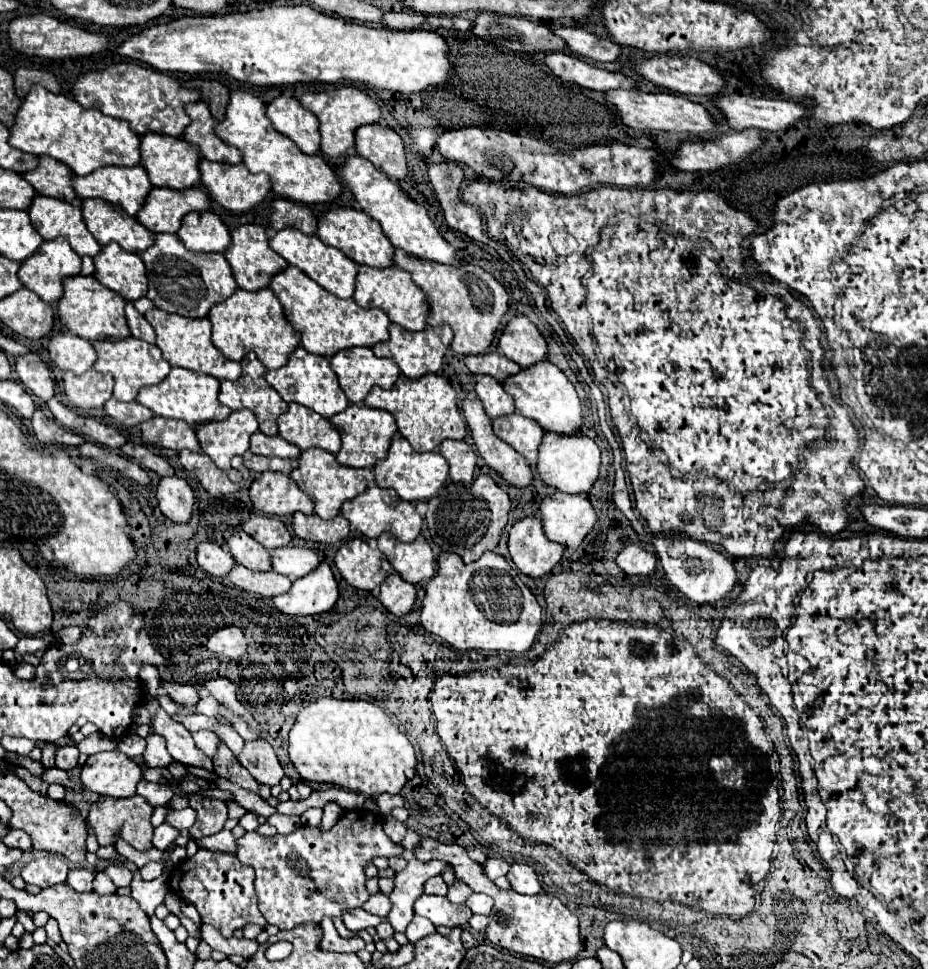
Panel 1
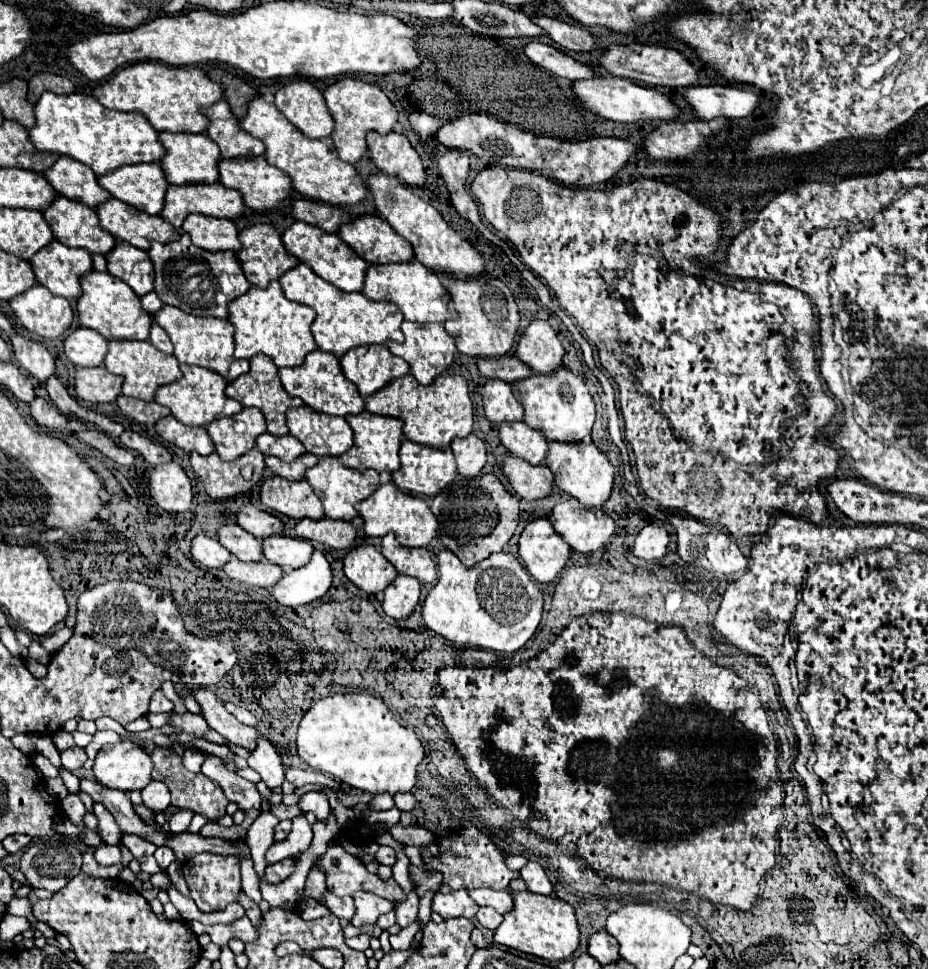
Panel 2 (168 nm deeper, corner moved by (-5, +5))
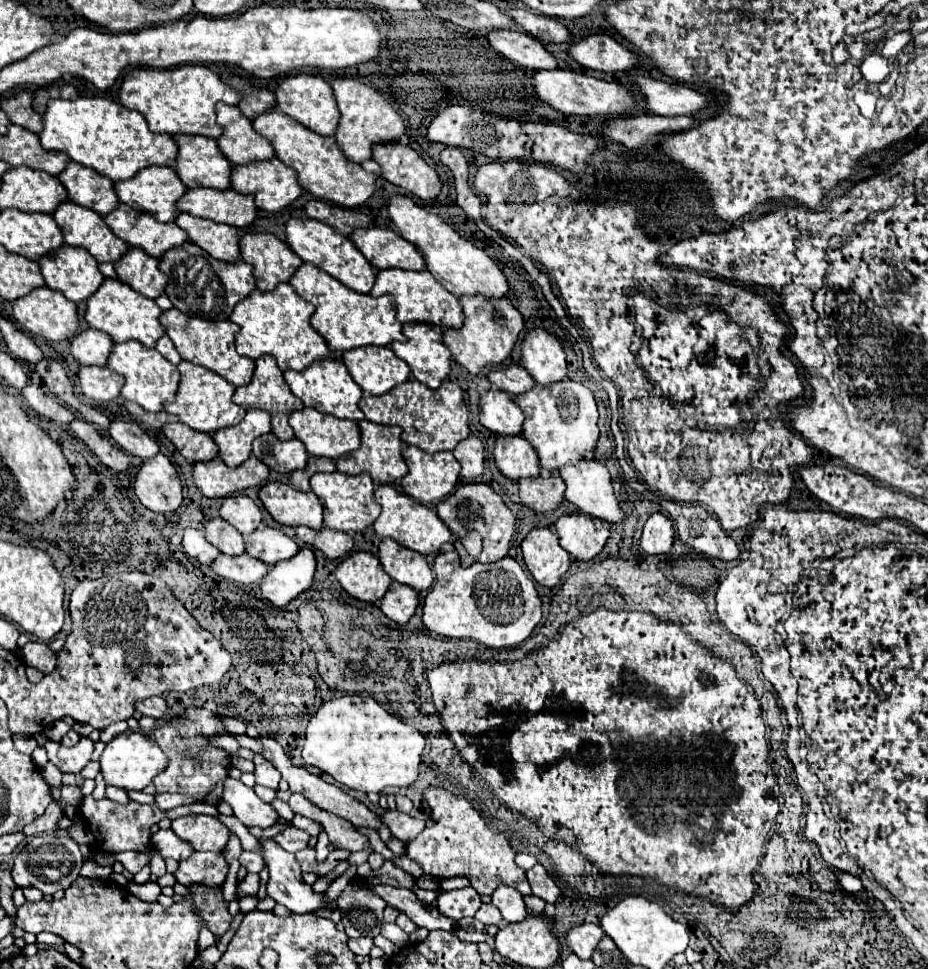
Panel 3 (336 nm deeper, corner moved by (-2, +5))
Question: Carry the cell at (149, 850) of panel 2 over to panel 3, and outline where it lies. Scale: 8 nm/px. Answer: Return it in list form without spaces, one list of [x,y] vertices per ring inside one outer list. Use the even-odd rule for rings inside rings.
[[[91,795],[89,797],[83,797],[81,805],[79,805],[79,813],[81,817],[85,819],[89,831],[93,833],[95,841],[97,841],[97,847],[105,853],[121,853],[121,851],[147,851],[149,849],[149,837],[151,837],[151,825],[159,823],[165,817],[170,820],[185,816],[204,814],[217,817],[219,814],[217,806],[209,805],[203,802],[197,802],[195,804],[176,807],[169,811],[161,811],[157,807],[157,803],[151,803],[151,805],[139,805],[139,803],[133,803],[129,801],[127,805],[121,805],[121,803],[115,803],[111,799],[93,799]]]

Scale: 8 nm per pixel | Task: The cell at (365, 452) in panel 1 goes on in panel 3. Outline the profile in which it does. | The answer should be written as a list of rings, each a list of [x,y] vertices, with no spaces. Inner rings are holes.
[[[367,419],[359,421],[361,427],[361,447],[353,453],[347,453],[335,461],[337,471],[347,473],[347,475],[359,475],[359,473],[369,473],[373,481],[393,483],[407,473],[407,463],[401,455],[401,429],[399,427],[389,427],[389,425],[377,425]]]

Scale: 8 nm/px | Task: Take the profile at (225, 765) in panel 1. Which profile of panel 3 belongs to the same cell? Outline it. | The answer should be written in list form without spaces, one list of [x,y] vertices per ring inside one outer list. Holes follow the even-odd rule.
[[[149,697],[143,703],[135,705],[135,709],[143,715],[149,715],[149,717],[157,719],[157,721],[163,721],[163,713],[167,711],[167,707],[163,703],[163,697]]]

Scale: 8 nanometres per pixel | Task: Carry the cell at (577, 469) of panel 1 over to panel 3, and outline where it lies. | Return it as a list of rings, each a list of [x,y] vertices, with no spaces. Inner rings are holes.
[[[579,461],[579,465],[559,469],[565,479],[565,499],[581,513],[607,523],[619,523],[625,513],[613,493],[611,475],[601,461]]]

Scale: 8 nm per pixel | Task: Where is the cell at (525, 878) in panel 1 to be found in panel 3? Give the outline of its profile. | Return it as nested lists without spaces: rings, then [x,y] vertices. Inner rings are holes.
[[[535,865],[533,869],[529,869],[527,879],[533,889],[533,895],[541,897],[545,903],[555,903],[561,897],[561,889],[553,883],[553,879],[549,877],[543,865]]]

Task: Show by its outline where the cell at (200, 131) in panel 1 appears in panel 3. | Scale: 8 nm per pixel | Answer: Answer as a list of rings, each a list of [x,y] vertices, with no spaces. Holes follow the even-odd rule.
[[[217,105],[217,123],[223,127],[223,135],[217,139],[223,155],[235,165],[247,165],[253,161],[267,161],[275,157],[271,143],[255,133],[253,123],[233,105]]]

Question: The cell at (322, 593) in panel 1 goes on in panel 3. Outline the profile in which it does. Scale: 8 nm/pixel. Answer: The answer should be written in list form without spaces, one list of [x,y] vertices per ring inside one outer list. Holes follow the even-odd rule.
[[[303,547],[289,561],[281,561],[269,569],[261,581],[261,593],[275,607],[285,607],[291,599],[311,587],[315,575],[315,555]]]

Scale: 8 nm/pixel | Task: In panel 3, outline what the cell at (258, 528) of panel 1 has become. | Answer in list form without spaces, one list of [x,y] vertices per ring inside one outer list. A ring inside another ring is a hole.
[[[243,493],[227,497],[223,501],[223,505],[219,507],[219,517],[225,519],[227,523],[231,523],[241,535],[247,535],[263,525],[259,507],[253,503],[251,497],[243,495]]]

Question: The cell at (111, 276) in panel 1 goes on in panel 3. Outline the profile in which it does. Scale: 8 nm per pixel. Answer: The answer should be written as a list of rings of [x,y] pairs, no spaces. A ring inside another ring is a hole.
[[[131,247],[117,263],[117,277],[131,289],[139,291],[149,299],[157,299],[165,291],[165,275],[159,271],[159,261],[149,257],[143,249]]]

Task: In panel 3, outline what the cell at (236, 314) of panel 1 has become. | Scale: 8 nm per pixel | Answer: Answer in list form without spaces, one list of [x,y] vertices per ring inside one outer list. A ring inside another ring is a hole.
[[[281,283],[273,291],[255,289],[245,301],[241,301],[233,309],[229,317],[233,323],[241,327],[235,337],[237,353],[251,359],[257,359],[261,355],[273,355],[281,371],[287,371],[287,369],[303,371],[315,361],[337,359],[339,353],[329,351],[327,341],[311,327],[309,317],[313,315],[313,311],[315,307],[303,301],[289,283]]]

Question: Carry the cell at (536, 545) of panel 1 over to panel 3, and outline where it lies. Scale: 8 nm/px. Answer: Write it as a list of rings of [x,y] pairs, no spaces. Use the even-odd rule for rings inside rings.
[[[549,527],[533,529],[521,543],[523,561],[539,585],[555,587],[571,565],[571,555],[559,545],[559,537]]]

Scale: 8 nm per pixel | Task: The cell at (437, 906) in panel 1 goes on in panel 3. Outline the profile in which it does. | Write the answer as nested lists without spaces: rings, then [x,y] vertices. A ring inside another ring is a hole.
[[[473,887],[441,891],[441,895],[437,897],[437,909],[451,919],[473,917],[479,907],[481,907],[481,897]]]

